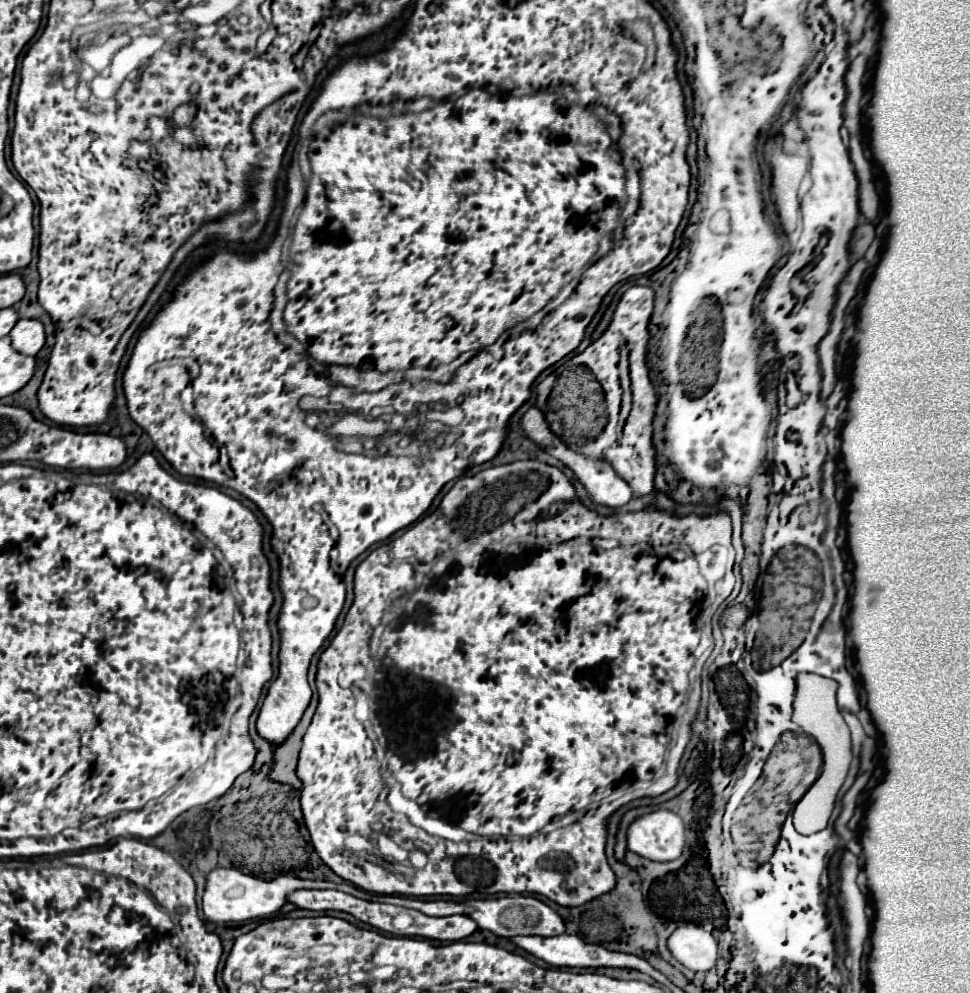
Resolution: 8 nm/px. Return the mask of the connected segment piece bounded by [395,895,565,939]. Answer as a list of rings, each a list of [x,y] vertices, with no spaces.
[[[395,895],[395,905],[403,905],[409,909],[417,909],[431,917],[447,917],[447,915],[469,915],[477,921],[479,929],[487,929],[499,937],[517,937],[517,935],[539,935],[539,937],[553,937],[565,933],[563,919],[543,901],[535,897],[523,895],[507,895],[499,899],[469,899],[469,901],[445,901],[445,899],[431,899],[423,901],[417,897],[399,897]]]

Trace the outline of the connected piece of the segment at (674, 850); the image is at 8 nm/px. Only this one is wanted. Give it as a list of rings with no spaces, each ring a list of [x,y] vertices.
[[[661,809],[637,819],[627,831],[627,843],[633,853],[667,863],[687,846],[687,827],[679,815]]]

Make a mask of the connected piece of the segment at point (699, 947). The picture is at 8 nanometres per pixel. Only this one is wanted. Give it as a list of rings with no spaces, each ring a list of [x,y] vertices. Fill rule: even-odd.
[[[687,923],[675,929],[667,941],[673,957],[691,971],[709,971],[717,963],[717,939],[701,925]]]

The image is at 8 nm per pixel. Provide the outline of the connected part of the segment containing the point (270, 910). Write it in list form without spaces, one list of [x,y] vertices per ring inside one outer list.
[[[219,867],[219,869],[213,869],[207,877],[207,889],[203,895],[203,913],[205,913],[205,919],[217,921],[217,923],[265,919],[265,917],[271,917],[275,911],[279,911],[287,903],[287,899],[285,899],[287,893],[291,893],[295,889],[335,889],[343,891],[343,893],[351,893],[361,899],[377,901],[375,893],[365,893],[365,891],[353,887],[351,883],[335,884],[329,883],[329,881],[319,881],[319,879],[299,879],[293,875],[281,875],[271,881],[265,881],[265,879],[257,879],[257,877],[247,875],[233,867],[229,867],[229,869]]]

